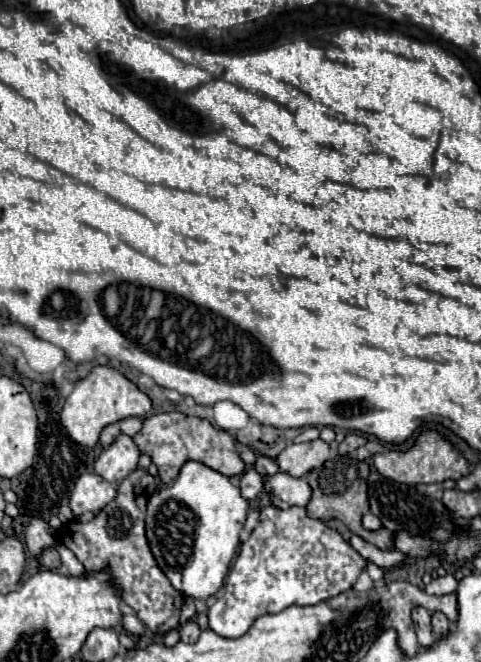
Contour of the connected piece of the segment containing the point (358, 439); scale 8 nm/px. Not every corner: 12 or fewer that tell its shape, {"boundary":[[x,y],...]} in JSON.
{"boundary":[[346,434],[340,454],[352,454],[366,444],[364,434]]}

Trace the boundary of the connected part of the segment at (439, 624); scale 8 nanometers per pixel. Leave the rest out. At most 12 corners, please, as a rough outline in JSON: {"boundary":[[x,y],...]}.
{"boundary":[[442,612],[432,614],[436,636],[450,634],[450,622]]}

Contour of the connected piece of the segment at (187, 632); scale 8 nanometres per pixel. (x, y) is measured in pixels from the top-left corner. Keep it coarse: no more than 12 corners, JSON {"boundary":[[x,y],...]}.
{"boundary":[[196,620],[180,626],[180,640],[194,644],[200,636]]}

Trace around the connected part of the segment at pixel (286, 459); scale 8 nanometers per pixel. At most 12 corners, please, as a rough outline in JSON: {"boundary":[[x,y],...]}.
{"boundary":[[324,440],[288,444],[278,468],[296,478],[330,456]]}

